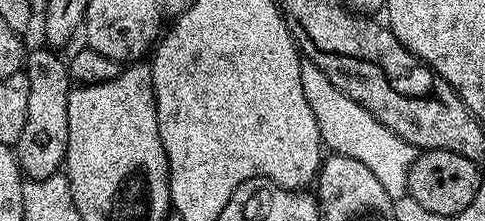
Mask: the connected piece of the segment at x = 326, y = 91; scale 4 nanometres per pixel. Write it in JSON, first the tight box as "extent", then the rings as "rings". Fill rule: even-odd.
{"extent":[299,60,419,200],"rings":[[[305,60],[299,68],[299,84],[303,86],[303,97],[315,112],[315,124],[319,124],[321,141],[326,151],[343,156],[351,156],[351,160],[359,160],[364,164],[394,200],[406,197],[409,189],[409,173],[413,167],[413,161],[419,153],[417,147],[407,144],[387,124],[375,120],[363,104],[355,104],[351,96],[339,92],[331,80],[327,80],[323,68],[319,64]]]}

